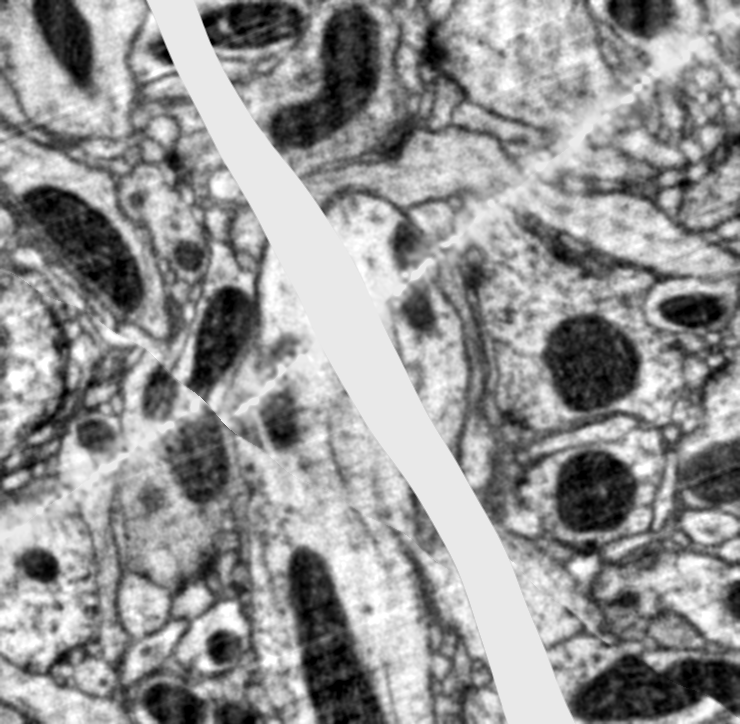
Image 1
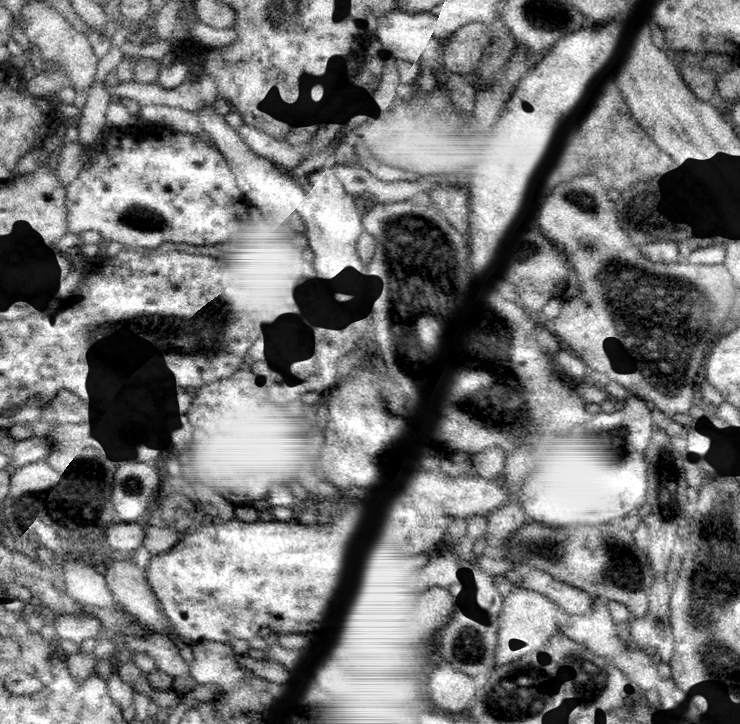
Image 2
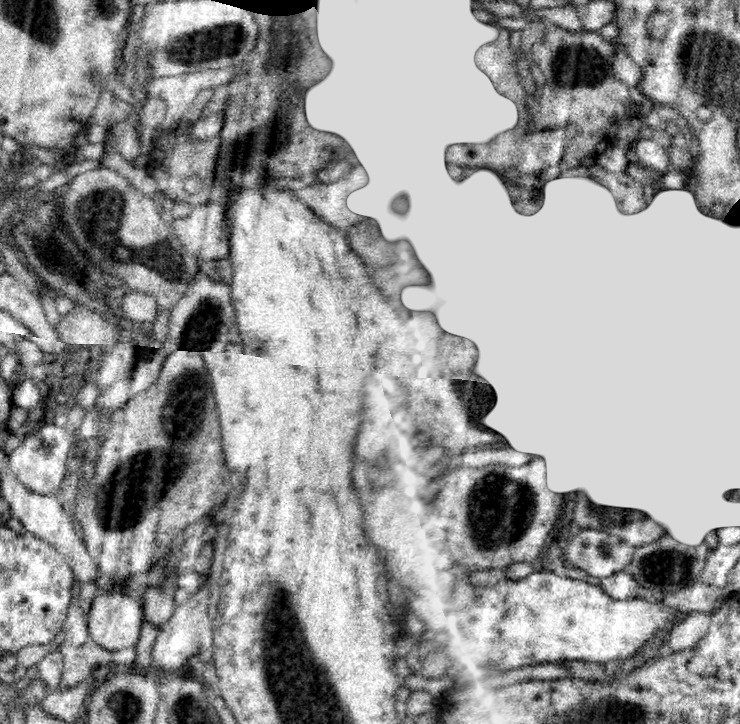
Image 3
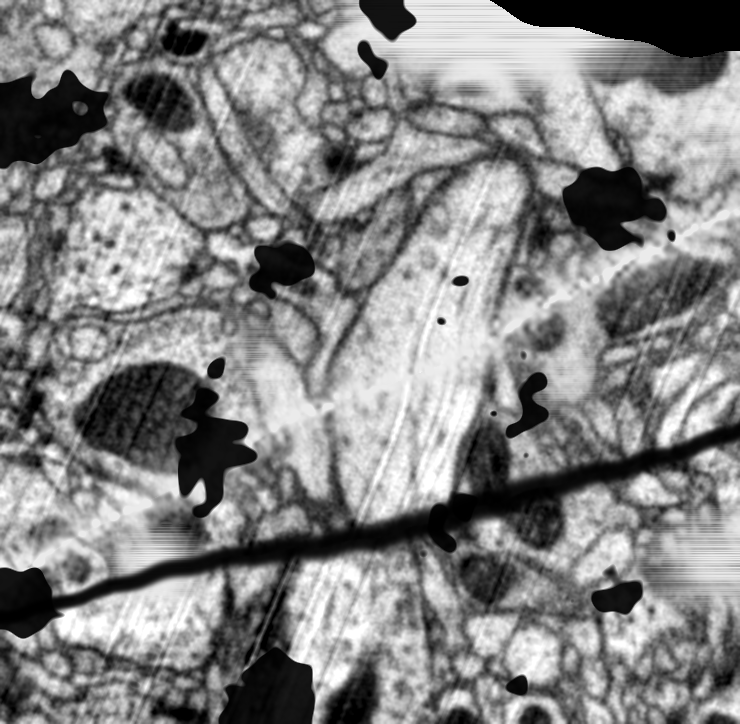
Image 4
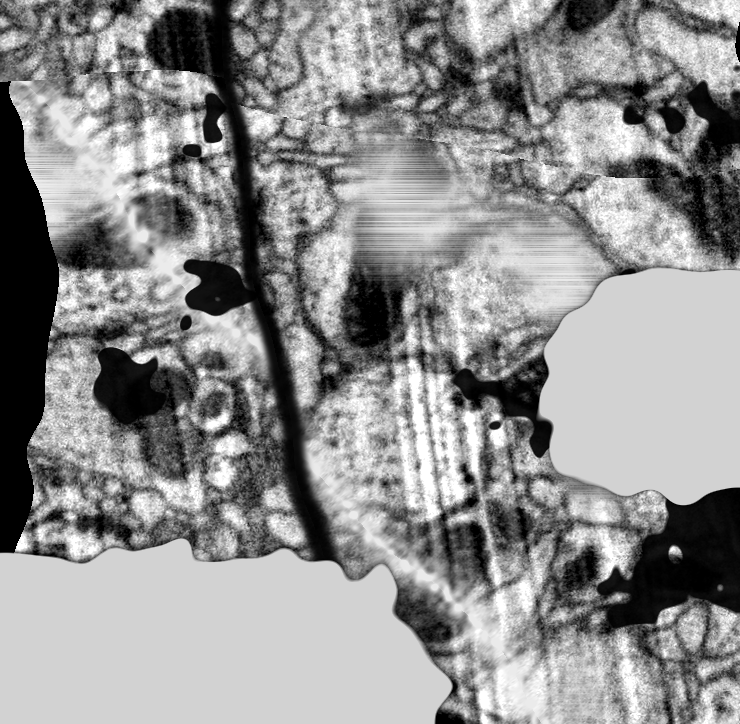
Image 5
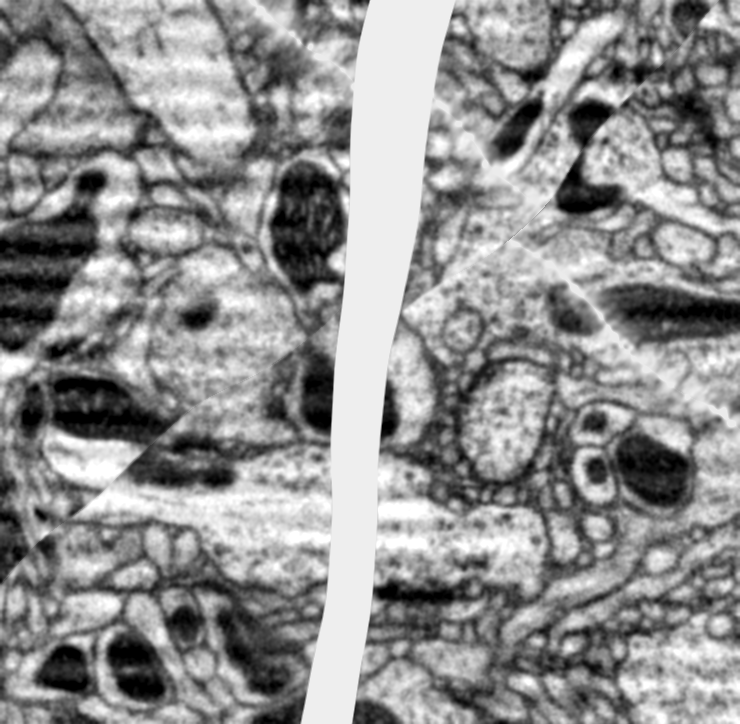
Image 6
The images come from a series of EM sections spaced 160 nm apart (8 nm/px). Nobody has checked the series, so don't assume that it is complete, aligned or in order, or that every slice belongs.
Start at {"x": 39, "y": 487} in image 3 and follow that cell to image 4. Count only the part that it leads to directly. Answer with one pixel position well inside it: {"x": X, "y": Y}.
{"x": 645, "y": 490}

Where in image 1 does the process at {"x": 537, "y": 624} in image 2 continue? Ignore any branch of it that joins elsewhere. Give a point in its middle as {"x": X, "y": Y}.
{"x": 143, "y": 607}

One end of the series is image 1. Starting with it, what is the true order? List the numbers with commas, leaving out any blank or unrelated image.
1, 3, 4, 2, 6, 5

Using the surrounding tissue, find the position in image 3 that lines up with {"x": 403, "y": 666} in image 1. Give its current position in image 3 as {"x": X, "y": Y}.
{"x": 368, "y": 679}

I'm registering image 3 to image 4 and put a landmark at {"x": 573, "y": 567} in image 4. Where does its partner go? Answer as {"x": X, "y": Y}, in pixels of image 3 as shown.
{"x": 84, "y": 539}

